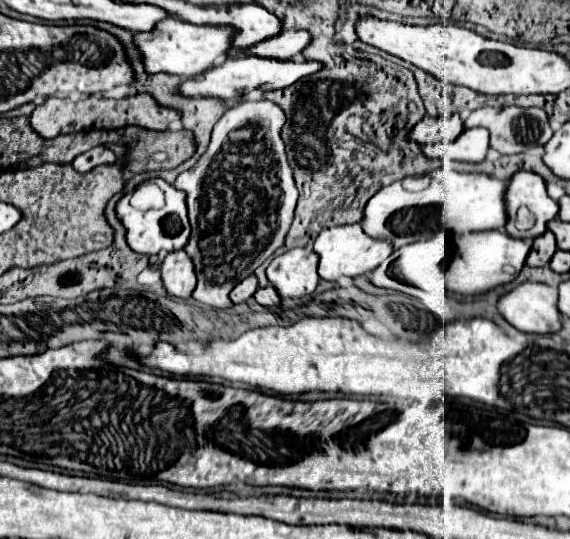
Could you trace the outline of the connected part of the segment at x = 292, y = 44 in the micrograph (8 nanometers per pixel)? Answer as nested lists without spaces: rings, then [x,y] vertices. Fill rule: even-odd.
[[[291,30],[291,32],[281,32],[275,38],[269,38],[267,42],[259,42],[255,50],[235,50],[231,48],[229,56],[259,56],[259,58],[283,58],[283,60],[293,60],[293,56],[299,56],[303,48],[309,44],[311,36],[305,30]]]

